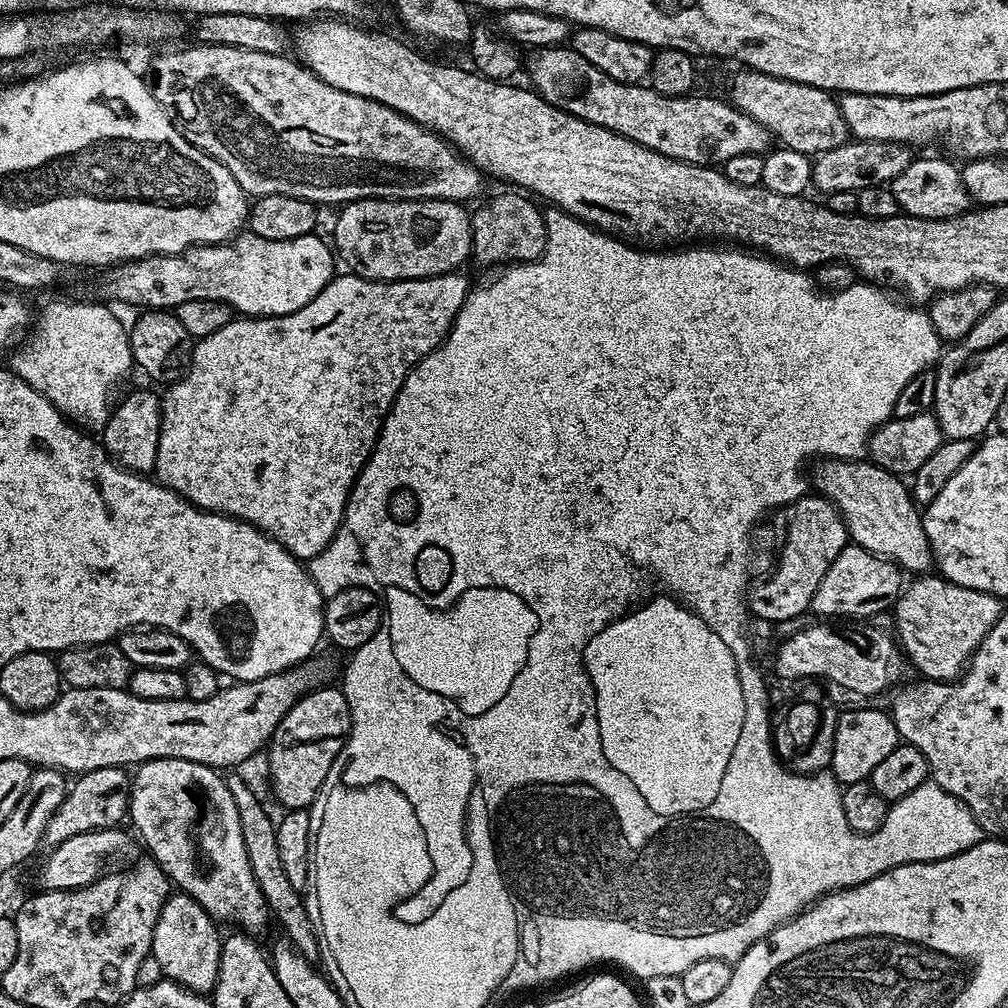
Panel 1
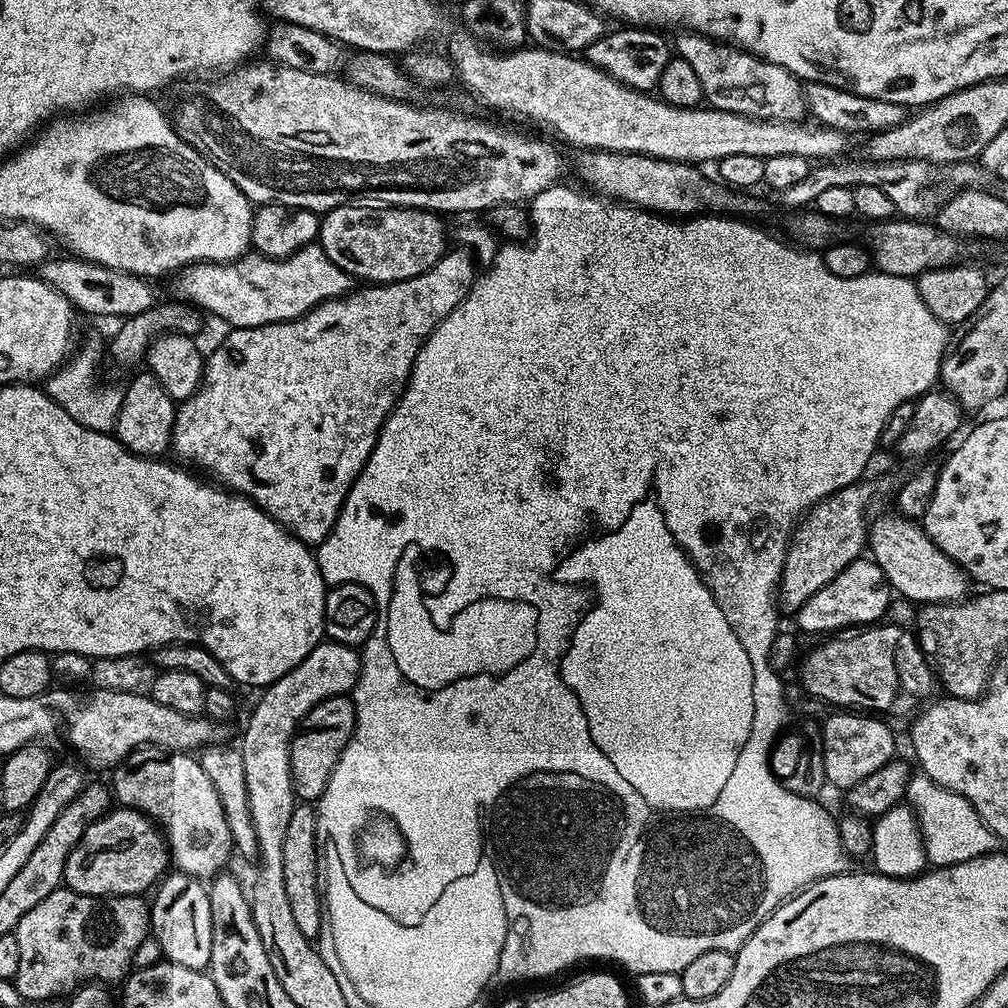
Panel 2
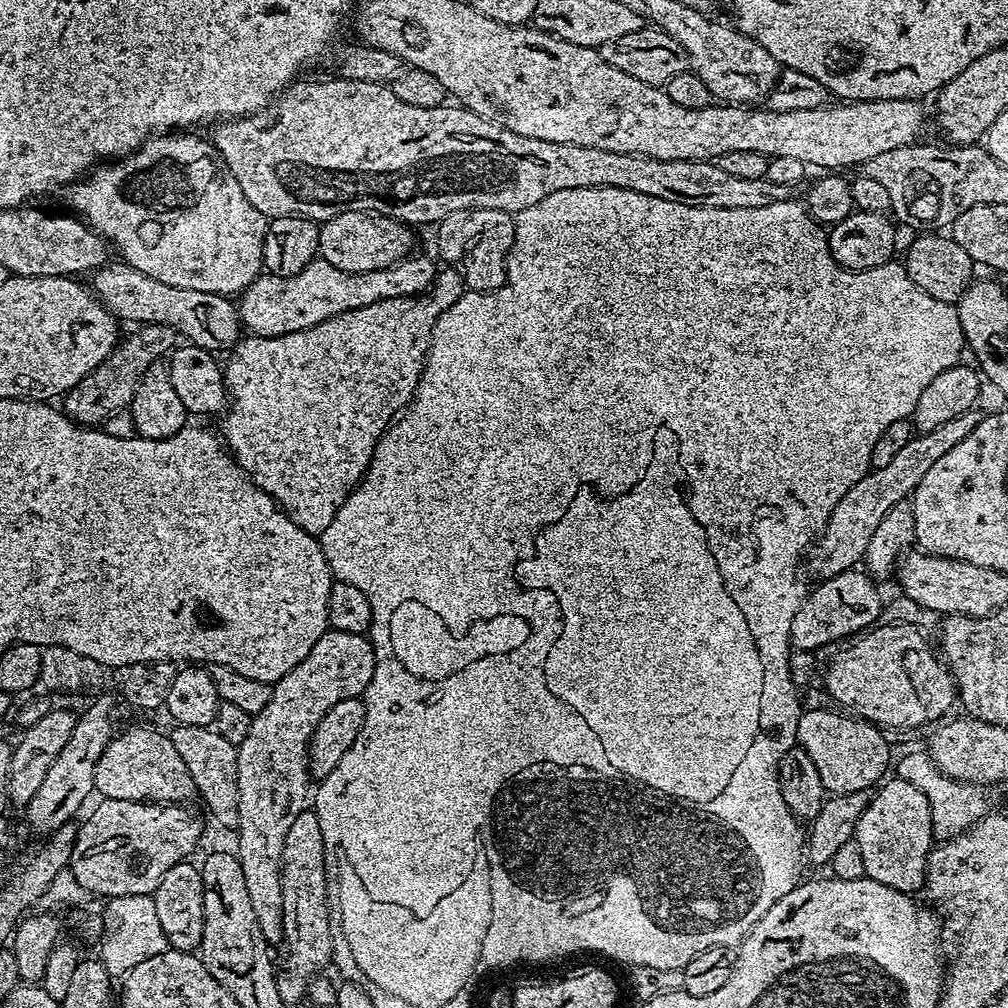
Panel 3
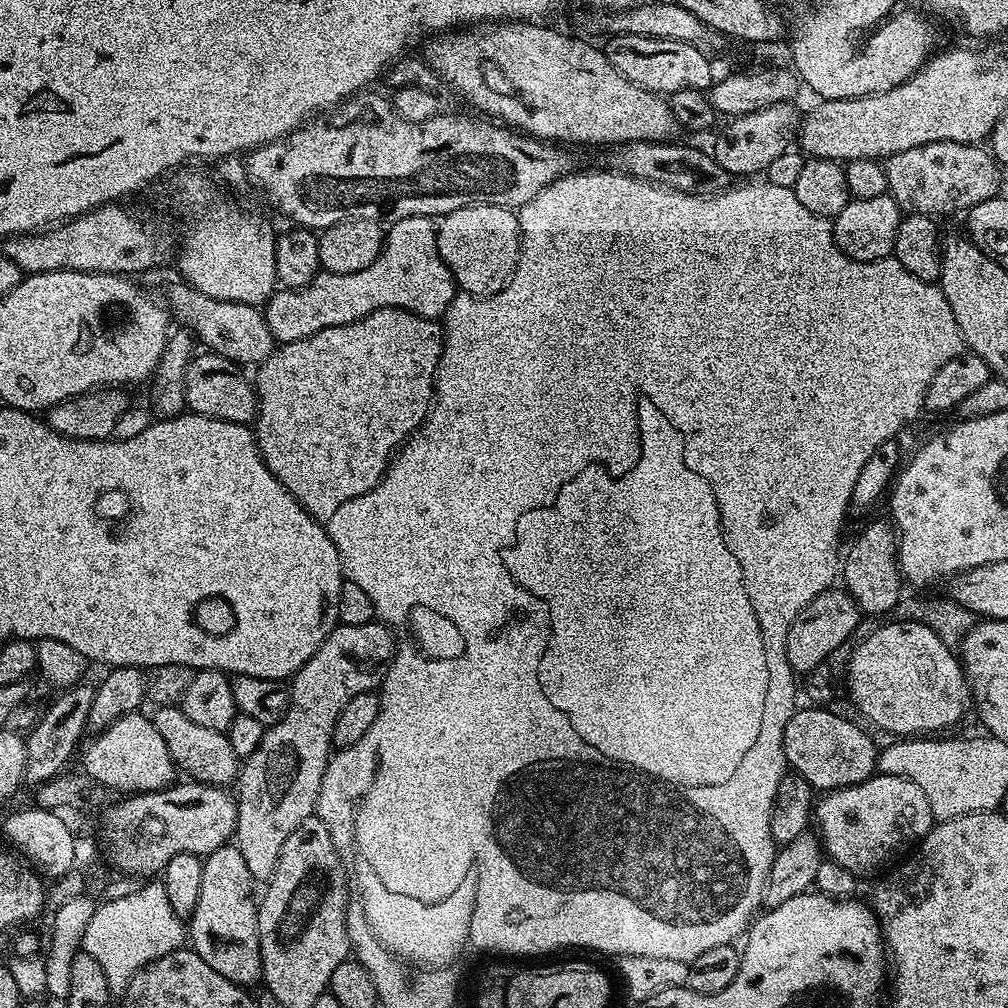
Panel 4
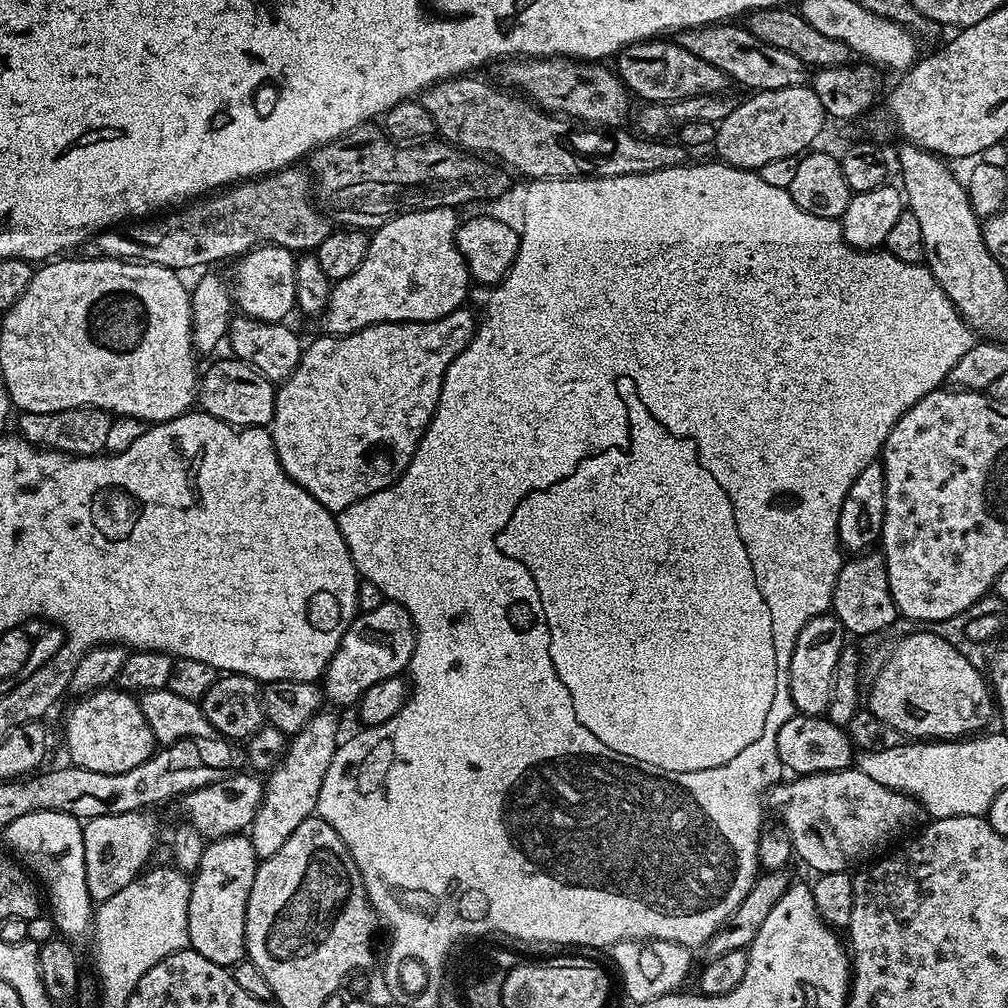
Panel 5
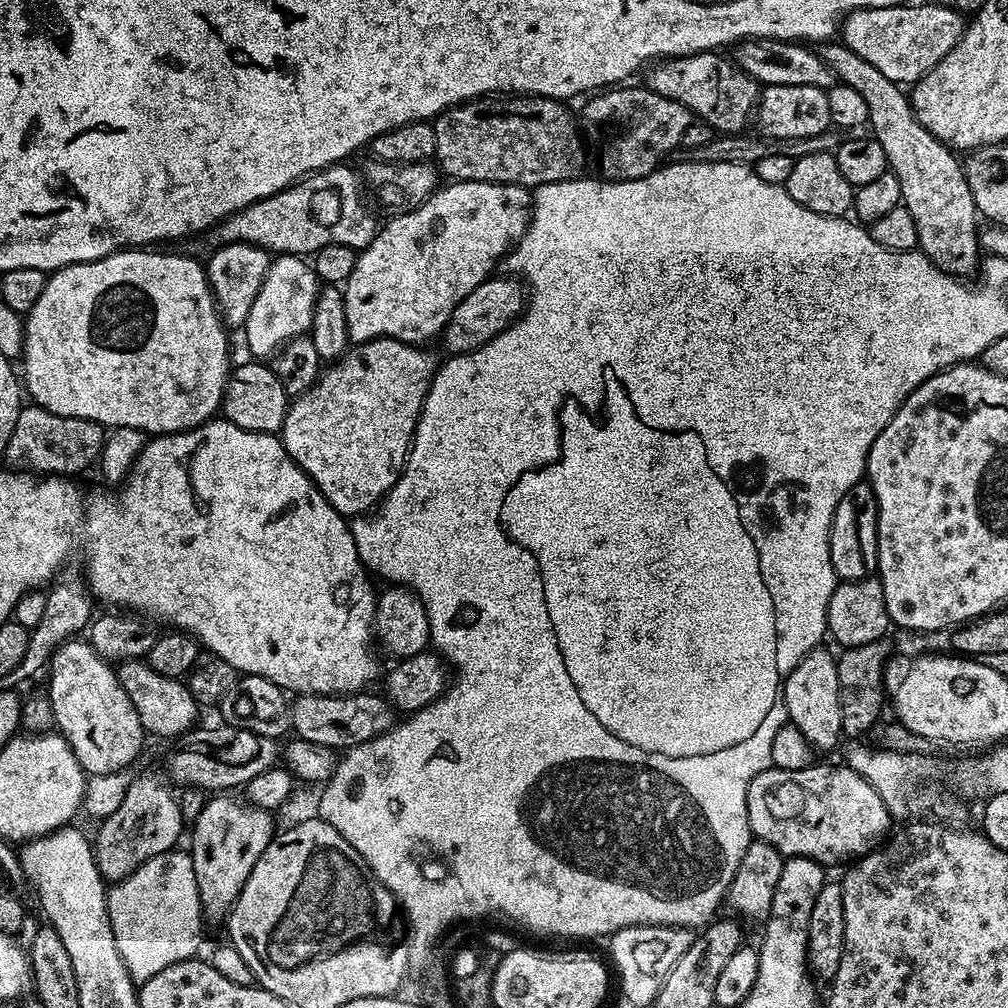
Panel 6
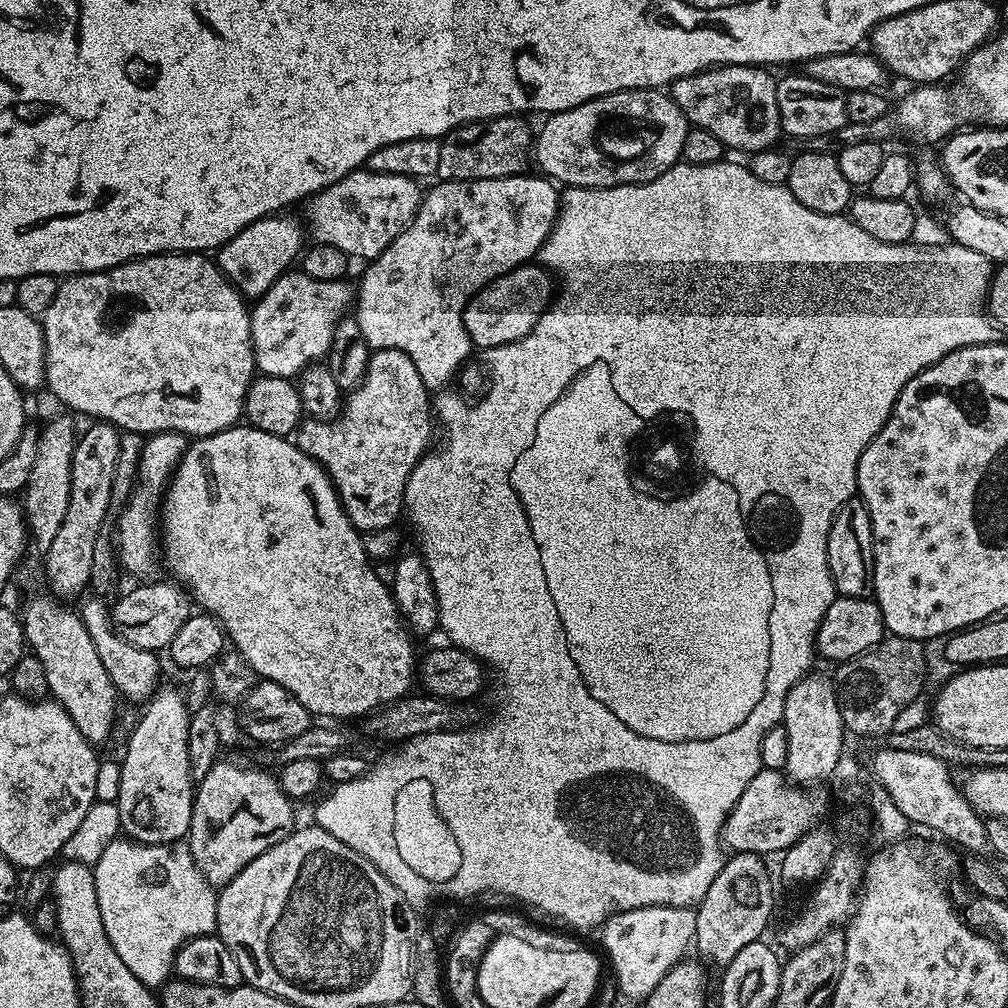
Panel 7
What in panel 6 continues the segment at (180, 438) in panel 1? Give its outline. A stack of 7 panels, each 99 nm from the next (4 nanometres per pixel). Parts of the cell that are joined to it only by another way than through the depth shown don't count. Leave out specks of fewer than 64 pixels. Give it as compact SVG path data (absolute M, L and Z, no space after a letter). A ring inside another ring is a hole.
M493 275L484 280L454 310L454 314L448 319L448 325L444 327L442 341L452 354L462 352L473 352L476 348L481 348L489 340L494 339L502 330L506 330L514 323L526 307L526 288L519 279L511 275ZM381 336L379 340L367 340L365 344L349 347L339 360L321 371L311 388L304 391L301 396L295 397L288 405L284 426L278 433L284 442L284 449L290 454L292 461L316 483L318 490L324 495L330 507L338 510L341 516L345 518L355 518L373 511L384 499L384 495L396 485L401 472L404 470L404 464L408 460L408 450L412 446L412 435L416 432L416 423L420 420L420 412L424 408L424 399L428 393L428 387L432 385L432 378L435 376L438 367L437 361L432 361L431 354L424 351L428 350L401 340L391 340L385 336Z

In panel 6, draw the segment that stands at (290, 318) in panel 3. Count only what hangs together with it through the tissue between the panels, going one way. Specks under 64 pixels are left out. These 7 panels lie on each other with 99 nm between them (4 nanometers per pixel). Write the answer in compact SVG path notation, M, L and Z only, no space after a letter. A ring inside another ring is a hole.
M458 180L448 182L448 185L437 187L426 202L422 202L416 208L409 208L401 211L393 220L388 220L379 225L374 239L357 255L356 265L350 274L350 278L342 285L344 301L346 302L346 326L348 327L348 338L353 345L365 344L367 340L379 340L381 336L391 340L401 340L407 344L417 346L427 345L427 340L432 340L443 333L444 327L448 325L448 319L454 314L458 302L470 294L484 280L493 275L496 263L503 261L507 257L510 249L517 240L521 240L524 233L528 231L528 223L532 221L532 201L533 193L527 188L517 184L495 184L494 182L478 182L477 180Z

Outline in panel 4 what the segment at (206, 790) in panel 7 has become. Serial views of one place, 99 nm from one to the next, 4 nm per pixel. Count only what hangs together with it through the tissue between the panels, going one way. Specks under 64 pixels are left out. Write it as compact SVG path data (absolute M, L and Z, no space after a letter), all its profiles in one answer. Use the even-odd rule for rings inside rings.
M225 846L203 857L202 884L197 904L186 924L186 936L192 951L218 970L230 982L249 986L261 979L260 939L256 910L257 897L252 897L254 881L246 861L235 846Z

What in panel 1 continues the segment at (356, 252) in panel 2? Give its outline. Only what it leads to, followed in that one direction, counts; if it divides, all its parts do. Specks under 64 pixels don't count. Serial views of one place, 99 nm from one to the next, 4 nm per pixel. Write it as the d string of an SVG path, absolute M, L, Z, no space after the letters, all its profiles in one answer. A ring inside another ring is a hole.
M354 200L337 211L340 213L331 239L339 259L344 259L355 275L367 280L425 280L455 272L464 259L471 257L471 215L464 208L463 203L454 200Z

